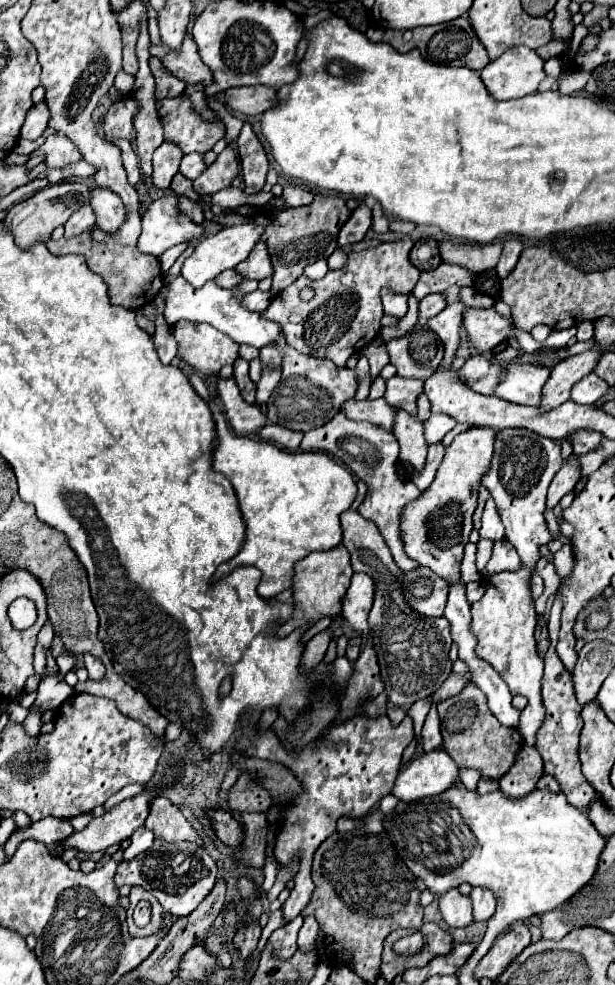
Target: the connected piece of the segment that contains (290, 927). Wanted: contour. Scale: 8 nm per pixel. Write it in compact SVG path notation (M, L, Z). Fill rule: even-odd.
M299 915L293 921L289 921L287 925L279 927L277 931L271 933L269 945L273 947L273 953L279 959L289 959L297 951L297 933L299 933L301 925L303 925L303 917Z

